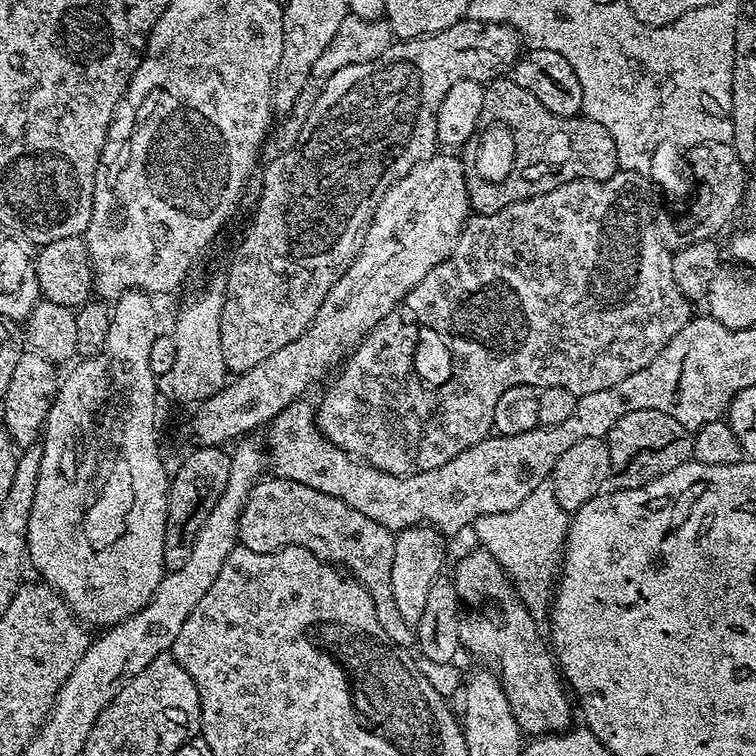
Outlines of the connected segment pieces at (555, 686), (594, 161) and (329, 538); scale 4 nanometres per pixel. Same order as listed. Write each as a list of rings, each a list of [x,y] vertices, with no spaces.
[[[472,552],[457,562],[454,583],[456,592],[465,605],[496,600],[500,607],[500,612],[492,612],[489,616],[484,612],[476,612],[469,620],[467,617],[460,626],[460,642],[476,656],[496,656],[495,667],[498,669],[500,685],[504,687],[510,710],[521,733],[528,738],[540,738],[545,734],[569,731],[574,724],[574,704],[550,651],[549,641],[545,633],[544,636],[540,633],[540,628],[536,625],[539,624],[537,617],[530,615],[523,603],[517,601],[501,564],[488,552]]]
[[[510,78],[487,81],[480,118],[484,122],[497,120],[498,123],[505,124],[508,127],[507,135],[514,144],[564,144],[564,148],[566,148],[566,152],[564,152],[566,164],[556,166],[556,162],[554,162],[554,168],[560,168],[560,170],[554,170],[554,176],[552,174],[538,176],[542,172],[542,168],[538,168],[534,174],[518,174],[518,170],[512,168],[509,176],[501,182],[504,188],[500,188],[500,192],[496,192],[496,196],[500,196],[500,204],[504,204],[504,200],[510,200],[514,204],[518,200],[541,196],[566,182],[605,180],[613,176],[620,168],[614,138],[610,138],[606,126],[588,119],[583,114],[578,116],[550,114],[550,110],[546,110],[546,106],[542,106],[542,102],[538,102],[538,98],[534,98],[534,94],[530,94],[530,90],[522,90],[522,86],[518,86],[518,82],[514,82]]]
[[[264,478],[255,484],[246,498],[240,519],[239,543],[255,552],[275,552],[277,548],[305,548],[319,560],[339,566],[364,584],[374,598],[378,614],[378,626],[384,631],[383,639],[405,650],[417,643],[413,625],[402,618],[394,602],[394,589],[390,584],[390,570],[394,566],[396,538],[386,526],[358,514],[354,506],[346,506],[330,494],[322,494],[310,486],[302,486],[293,480]]]

